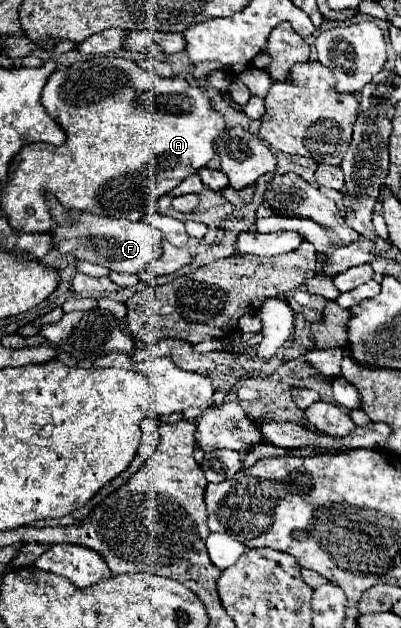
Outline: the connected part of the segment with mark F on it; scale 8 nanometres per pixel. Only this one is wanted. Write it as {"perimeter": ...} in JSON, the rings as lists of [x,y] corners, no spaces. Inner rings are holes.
{"perimeter":[[[47,193],[45,197],[47,197],[49,213],[57,221],[57,227],[51,231],[51,237],[53,237],[53,249],[57,249],[59,253],[71,255],[77,261],[91,261],[121,273],[137,273],[145,269],[147,263],[151,263],[161,255],[163,235],[147,221],[133,223],[129,219],[67,211],[51,193]]]}

